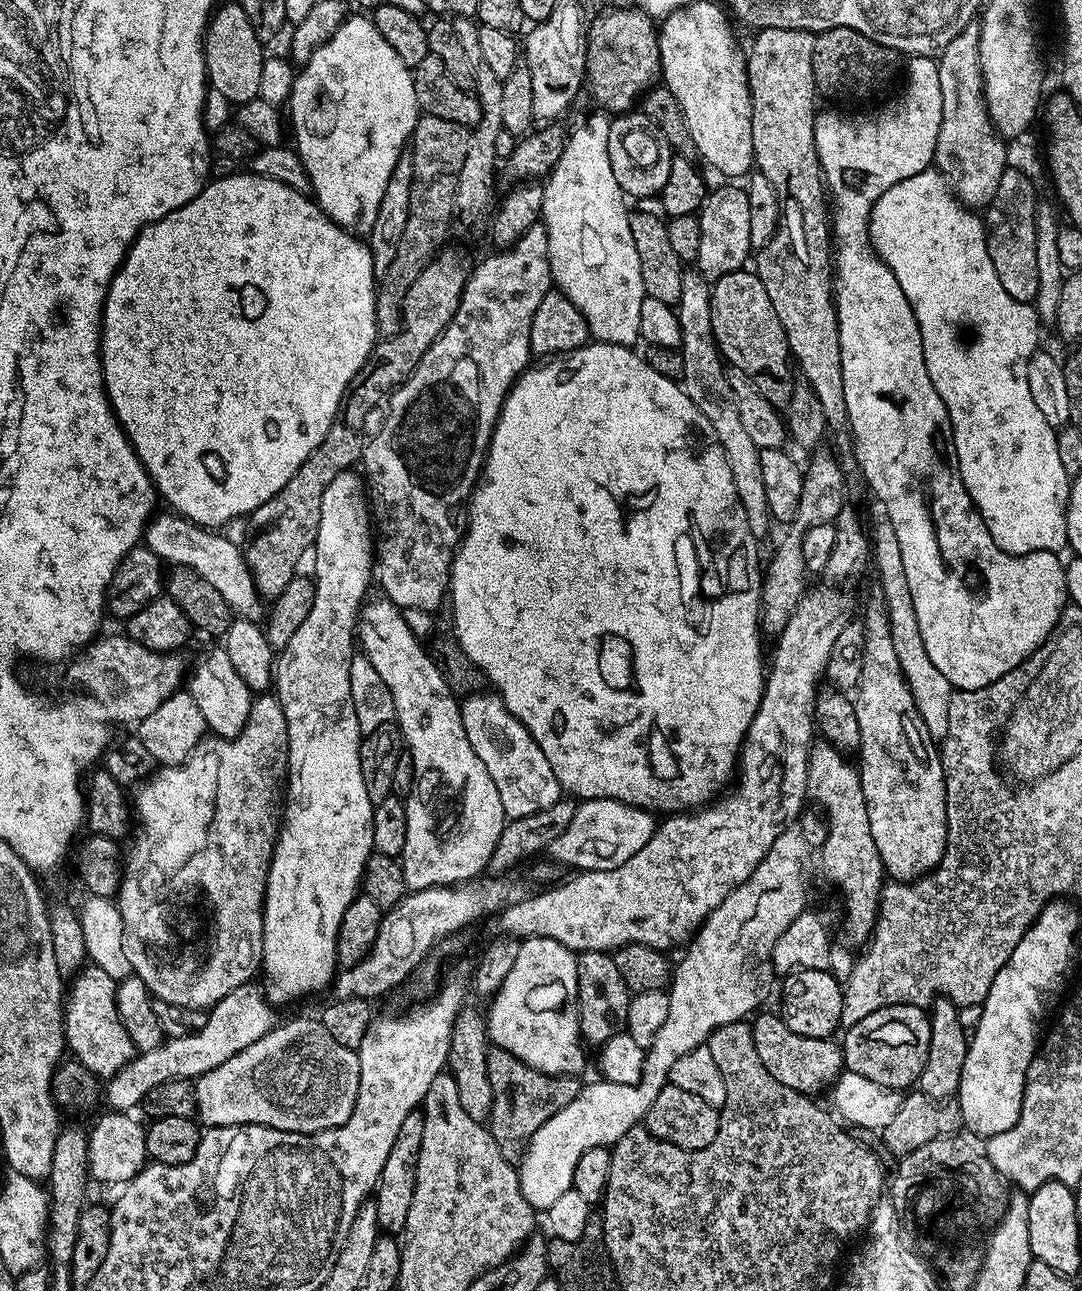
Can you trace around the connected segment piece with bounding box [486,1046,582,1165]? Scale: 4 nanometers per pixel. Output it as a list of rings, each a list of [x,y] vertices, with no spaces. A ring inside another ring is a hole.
[[[492,1046],[489,1047],[486,1058],[486,1070],[490,1074],[490,1086],[492,1087],[492,1114],[490,1117],[490,1131],[494,1142],[500,1147],[500,1152],[507,1158],[509,1163],[517,1165],[524,1158],[524,1150],[532,1141],[532,1135],[542,1127],[562,1106],[570,1106],[570,1102],[576,1099],[582,1084],[575,1075],[550,1076],[547,1072],[540,1072],[523,1064],[514,1054],[506,1050]]]

